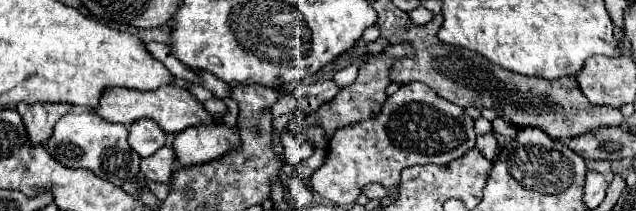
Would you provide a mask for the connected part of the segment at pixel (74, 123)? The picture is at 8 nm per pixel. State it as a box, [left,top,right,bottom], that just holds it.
[44,112,140,186]

